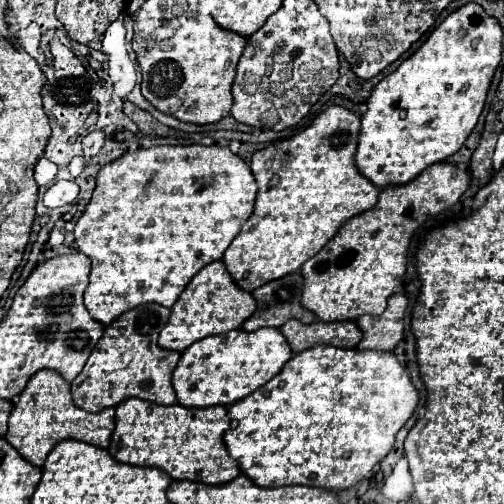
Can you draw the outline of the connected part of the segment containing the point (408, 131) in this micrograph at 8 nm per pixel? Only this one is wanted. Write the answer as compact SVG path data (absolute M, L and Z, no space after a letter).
M466 3L454 13L450 13L430 35L428 39L410 55L402 65L386 75L374 89L370 99L366 101L368 111L362 115L358 151L356 151L356 167L364 177L368 177L374 185L404 185L412 181L418 173L422 173L428 165L446 161L454 155L468 135L472 133L478 117L484 109L486 95L494 71L500 63L502 53L502 27L496 17L488 15L482 5Z

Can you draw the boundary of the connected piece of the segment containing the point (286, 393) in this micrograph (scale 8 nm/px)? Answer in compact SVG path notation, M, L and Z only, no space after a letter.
M316 345L296 353L264 387L228 407L230 427L224 433L224 445L238 461L242 473L260 487L310 485L340 491L362 481L390 453L396 433L414 413L418 399L418 389L392 351Z

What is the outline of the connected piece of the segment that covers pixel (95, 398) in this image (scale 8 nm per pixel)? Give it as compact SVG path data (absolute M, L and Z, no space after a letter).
M138 305L128 313L120 315L112 325L106 325L104 335L90 353L84 369L72 381L72 397L80 409L102 411L114 407L128 397L140 397L158 405L176 403L172 389L172 371L180 359L180 353L160 349L158 333L166 325L170 309L162 305Z

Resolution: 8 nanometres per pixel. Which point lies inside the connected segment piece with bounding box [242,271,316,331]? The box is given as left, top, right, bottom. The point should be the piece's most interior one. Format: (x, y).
(278, 301)

